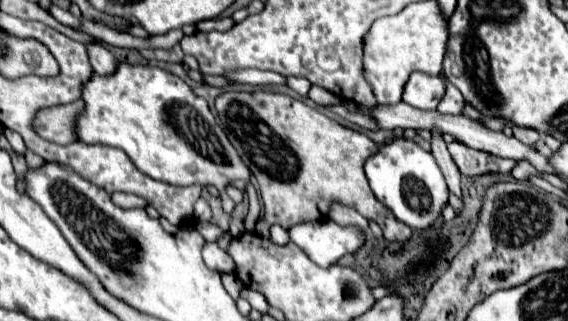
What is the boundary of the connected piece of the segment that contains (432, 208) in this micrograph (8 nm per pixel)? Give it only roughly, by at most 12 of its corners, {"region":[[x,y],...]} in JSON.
{"region":[[397,138],[367,158],[375,196],[415,230],[447,202],[433,154]]}

